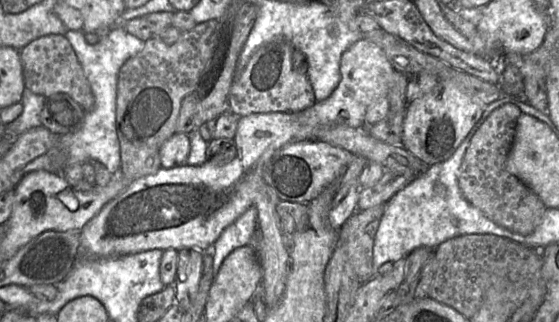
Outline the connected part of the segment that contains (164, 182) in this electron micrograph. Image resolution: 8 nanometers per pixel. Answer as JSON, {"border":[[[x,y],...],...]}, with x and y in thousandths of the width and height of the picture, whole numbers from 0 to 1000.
{"border":[[[644,118],[610,174],[608,252],[596,289],[574,317],[535,348],[453,351],[428,366],[419,422],[424,475],[419,494],[397,516],[370,494],[361,512],[318,512],[286,519],[275,540],[247,553],[190,630],[181,652],[143,714],[141,795],[186,801],[229,792],[270,773],[354,773],[361,783],[383,758],[397,717],[415,696],[447,640],[453,640],[454,593],[467,547],[469,509],[504,453],[524,438],[572,432],[572,401],[601,388],[651,398],[657,335],[682,301],[691,301],[712,227],[689,161]]]}

